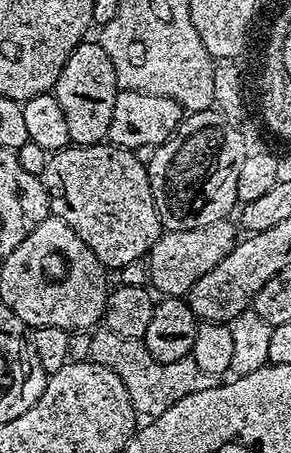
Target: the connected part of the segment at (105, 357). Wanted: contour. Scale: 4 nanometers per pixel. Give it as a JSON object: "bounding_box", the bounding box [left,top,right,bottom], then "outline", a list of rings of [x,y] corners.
{"bounding_box":[91,327,214,418],"outline":[[[103,327],[97,328],[91,336],[91,360],[114,371],[114,375],[122,379],[137,414],[144,416],[145,413],[145,418],[162,415],[162,411],[166,411],[166,407],[174,407],[178,399],[186,399],[186,395],[194,395],[194,391],[206,391],[214,383],[213,377],[202,371],[198,363],[192,361],[191,356],[174,363],[158,363],[140,341],[122,339],[122,335],[114,335],[114,331]]]}

